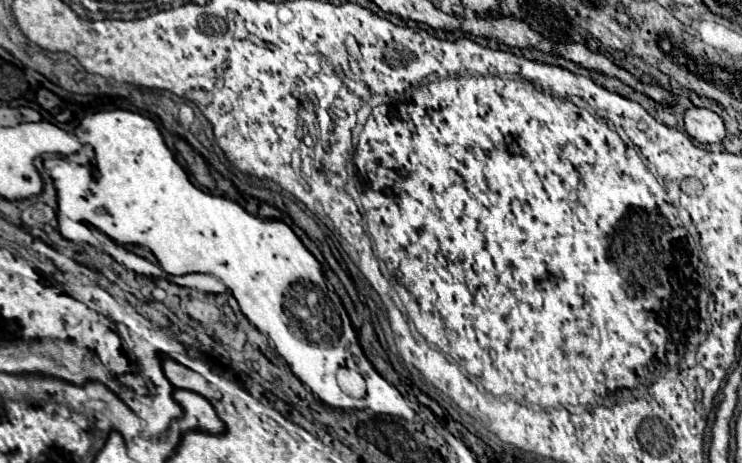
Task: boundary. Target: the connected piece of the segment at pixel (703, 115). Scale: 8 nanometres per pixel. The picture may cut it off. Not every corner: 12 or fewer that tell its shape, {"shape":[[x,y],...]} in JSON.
{"shape":[[704,107],[684,113],[684,129],[698,143],[722,143],[724,119]]}

